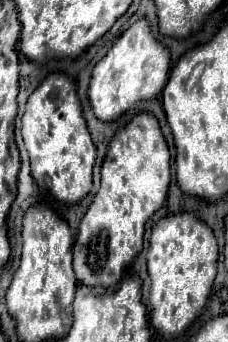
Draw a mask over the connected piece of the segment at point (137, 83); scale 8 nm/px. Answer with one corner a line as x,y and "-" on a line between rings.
139,18
131,28
127,28
111,46
111,50
97,62
91,74
89,100
93,112
99,120
115,120
125,110
135,106
139,100
155,98
167,84
171,70
169,48
163,46
151,32
149,22

